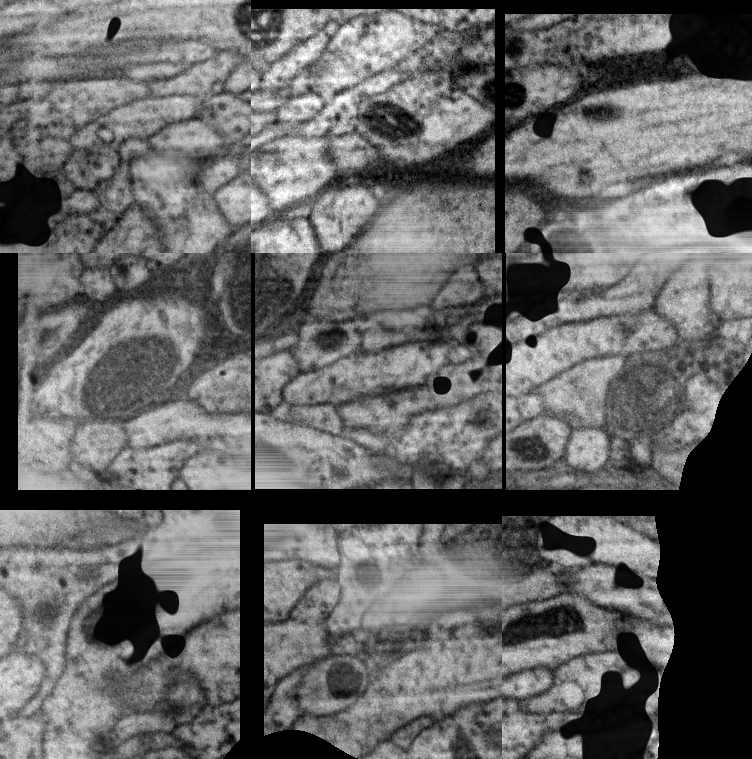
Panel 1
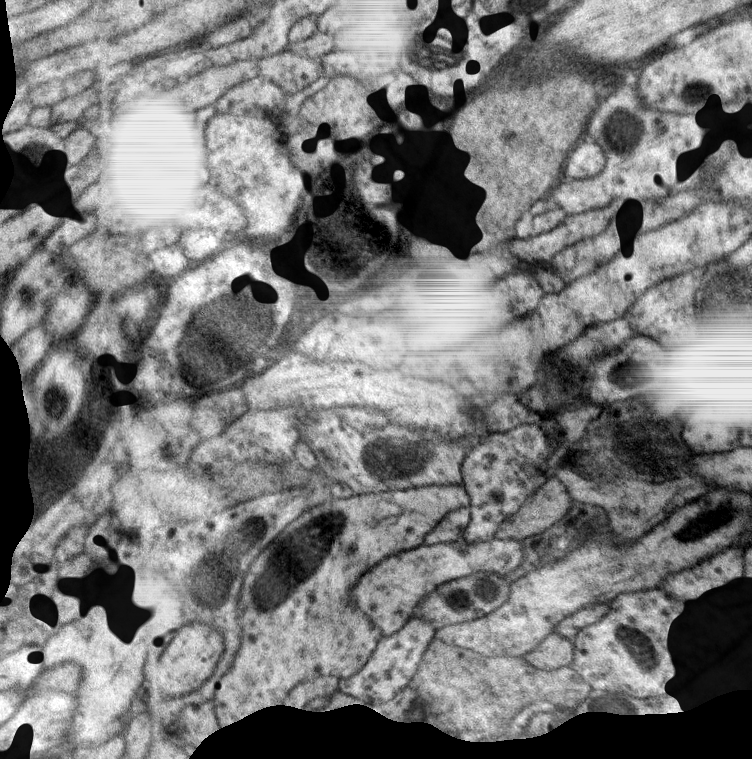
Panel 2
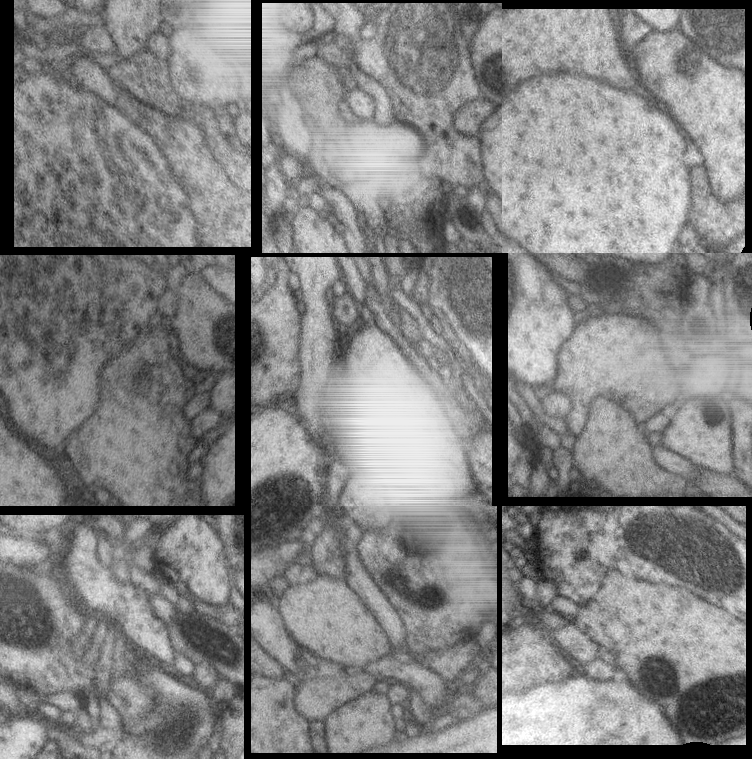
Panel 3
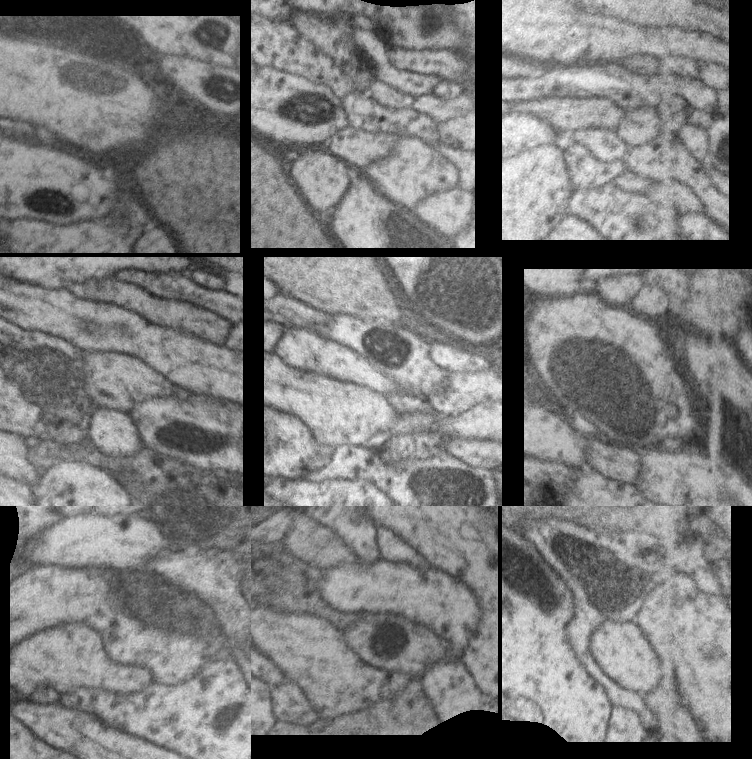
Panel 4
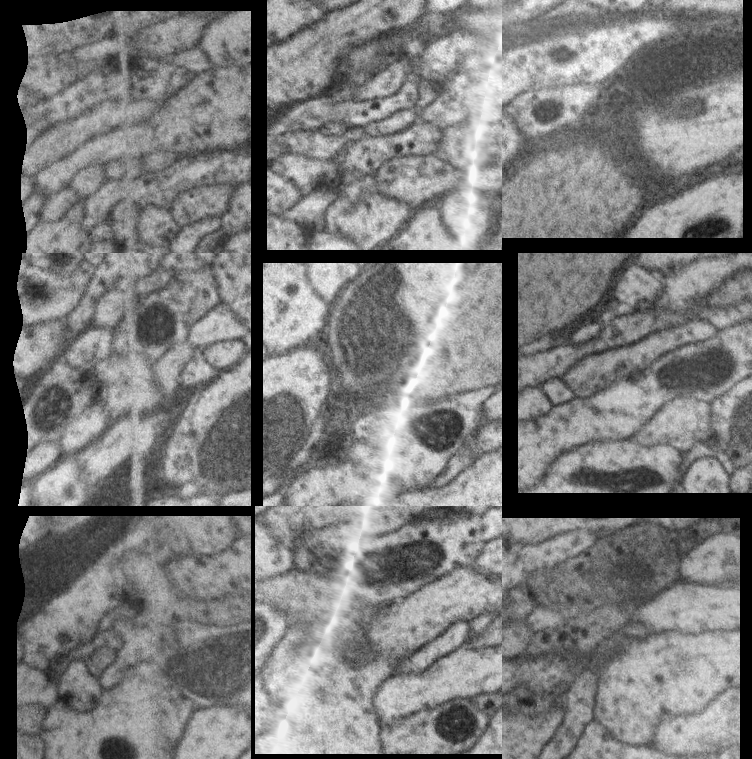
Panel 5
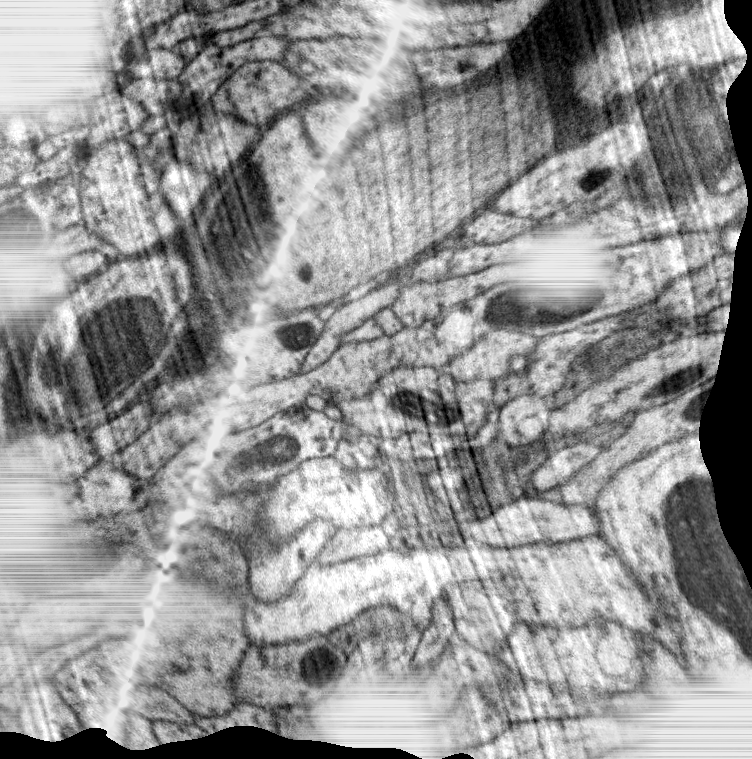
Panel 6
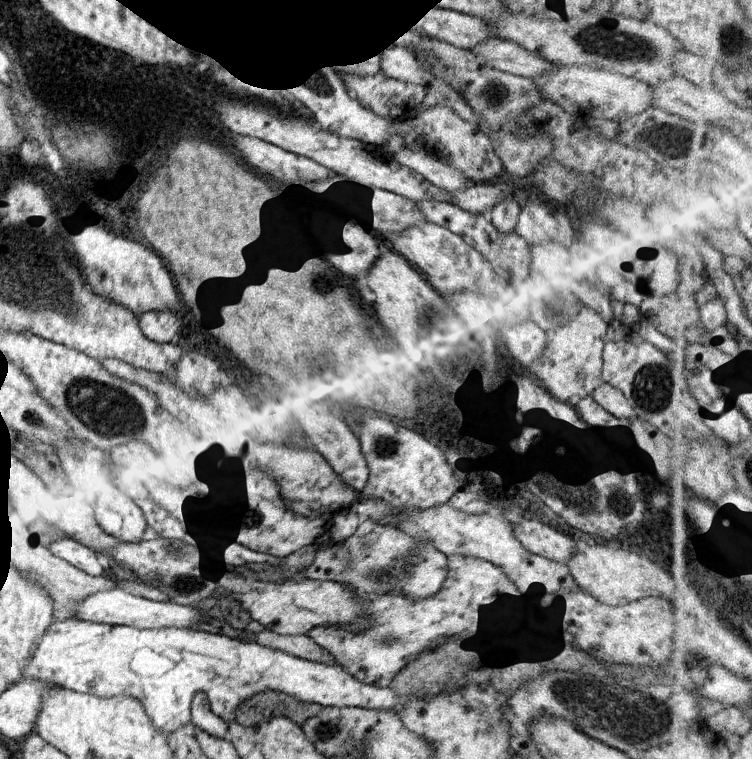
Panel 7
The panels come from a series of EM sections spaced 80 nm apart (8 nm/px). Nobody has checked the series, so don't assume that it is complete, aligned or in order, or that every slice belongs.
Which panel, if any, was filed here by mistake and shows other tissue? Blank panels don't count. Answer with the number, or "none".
3

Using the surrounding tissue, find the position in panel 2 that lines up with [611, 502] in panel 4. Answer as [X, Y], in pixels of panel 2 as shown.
[241, 443]

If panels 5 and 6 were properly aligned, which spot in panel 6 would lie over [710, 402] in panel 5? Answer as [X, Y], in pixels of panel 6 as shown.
[544, 336]

